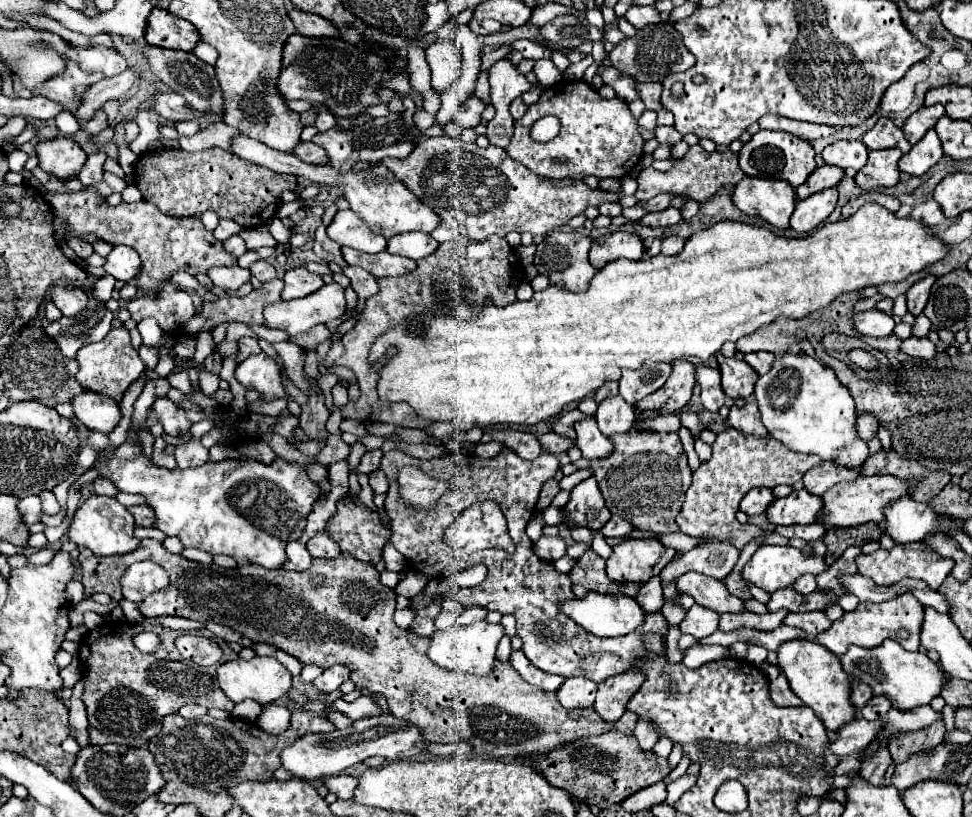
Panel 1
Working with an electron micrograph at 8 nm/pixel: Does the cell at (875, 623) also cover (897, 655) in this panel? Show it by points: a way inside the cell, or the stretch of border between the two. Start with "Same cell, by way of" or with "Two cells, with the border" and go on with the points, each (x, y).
Two cells, with the border (840, 658), (847, 653), (847, 650), (852, 645), (871, 649), (878, 647), (886, 639), (896, 641), (896, 643), (905, 647), (908, 651), (919, 651)

